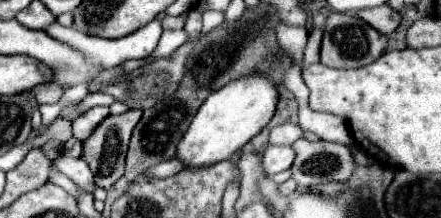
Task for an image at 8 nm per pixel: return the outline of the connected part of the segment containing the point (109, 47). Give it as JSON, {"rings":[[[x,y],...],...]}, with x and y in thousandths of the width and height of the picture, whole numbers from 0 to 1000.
{"rings":[[[347,92],[338,101],[333,128],[320,128],[311,138],[306,156],[293,156],[293,165],[279,165],[279,174],[265,174],[265,183],[243,183],[243,174],[224,174],[224,165],[197,165],[188,147],[175,147],[170,128],[147,128],[138,110],[116,110],[107,138],[102,138],[111,165],[120,165],[125,183],[138,183],[138,193],[152,193],[156,211],[166,211],[170,229],[179,229],[184,248],[193,248],[193,266],[206,284],[206,294],[224,294],[234,312],[256,312],[256,303],[270,303],[274,284],[283,275],[297,275],[297,266],[333,266],[356,193],[361,193],[361,165],[365,165],[365,101]]]}

